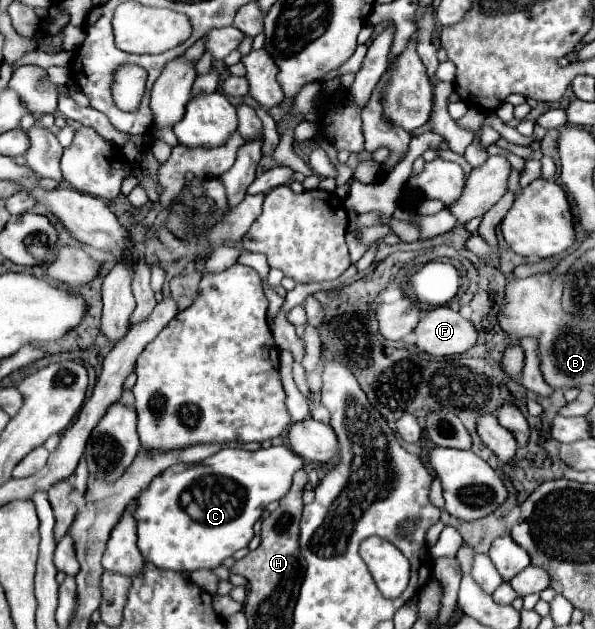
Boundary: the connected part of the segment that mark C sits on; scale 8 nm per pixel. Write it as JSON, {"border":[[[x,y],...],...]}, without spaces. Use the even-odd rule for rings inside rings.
{"border":[[[270,446],[268,450],[260,448],[256,452],[246,452],[246,450],[238,450],[238,448],[222,448],[220,452],[204,458],[204,462],[196,462],[196,464],[174,464],[170,466],[168,470],[164,470],[160,476],[156,476],[150,486],[138,496],[138,504],[136,504],[136,512],[134,512],[134,518],[136,518],[136,534],[138,534],[138,550],[142,552],[144,560],[146,562],[152,562],[156,568],[162,568],[162,570],[174,570],[174,572],[194,572],[194,570],[200,570],[200,568],[216,568],[222,564],[224,558],[232,556],[236,550],[240,548],[246,548],[248,542],[252,540],[254,532],[252,532],[252,526],[254,522],[262,516],[264,508],[268,506],[268,502],[274,502],[274,500],[280,500],[292,486],[292,476],[298,468],[304,466],[304,458],[300,458],[298,454],[294,454],[288,446]]]}

